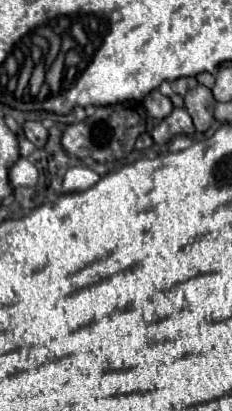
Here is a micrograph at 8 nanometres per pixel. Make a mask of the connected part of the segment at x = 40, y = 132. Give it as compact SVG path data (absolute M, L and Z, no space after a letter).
M25 122L23 130L25 130L25 136L27 136L37 148L43 148L43 146L47 144L49 132L47 132L47 128L45 128L43 124L39 124L39 122Z

